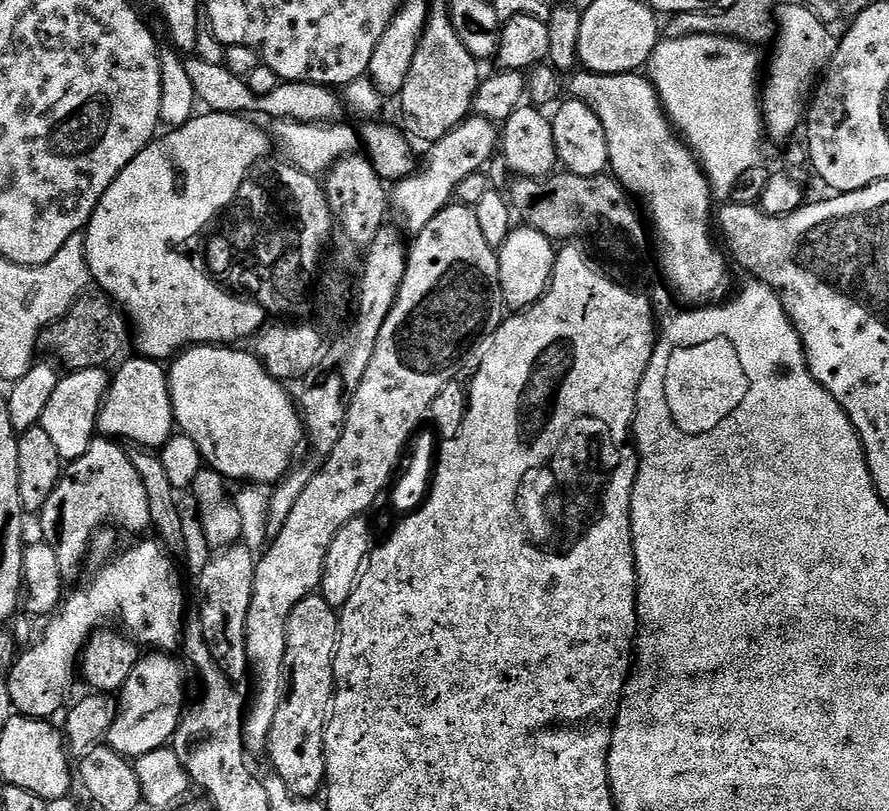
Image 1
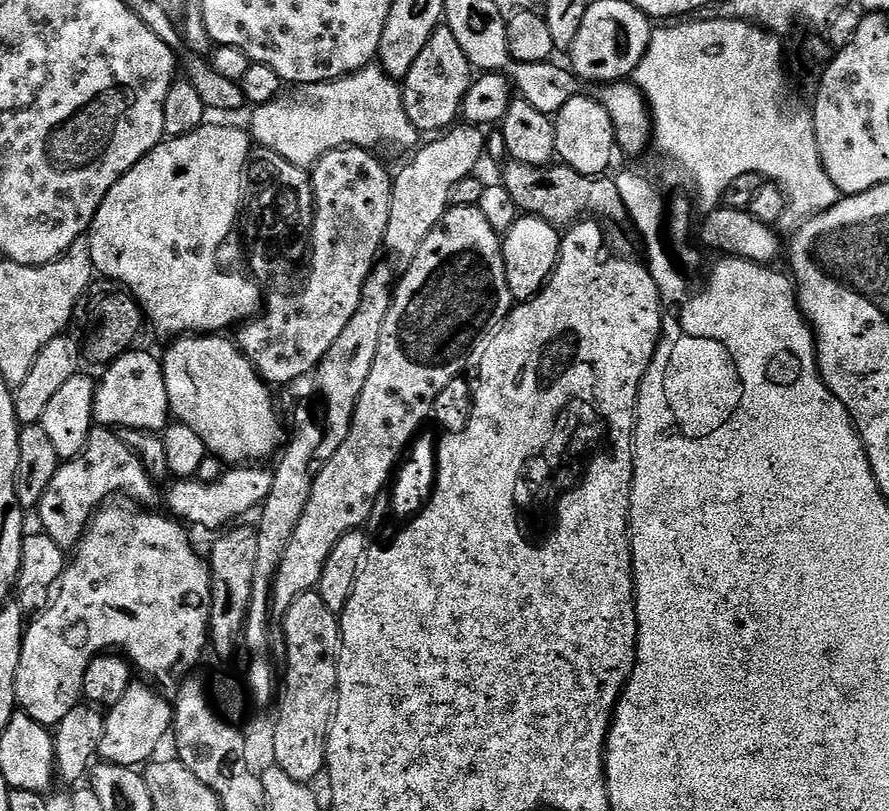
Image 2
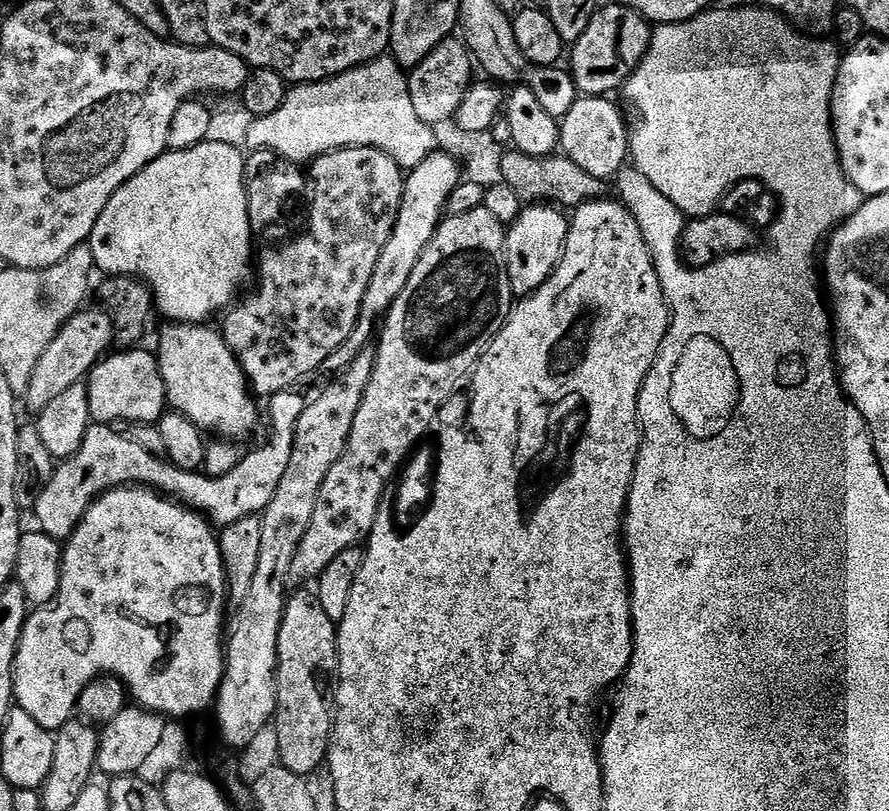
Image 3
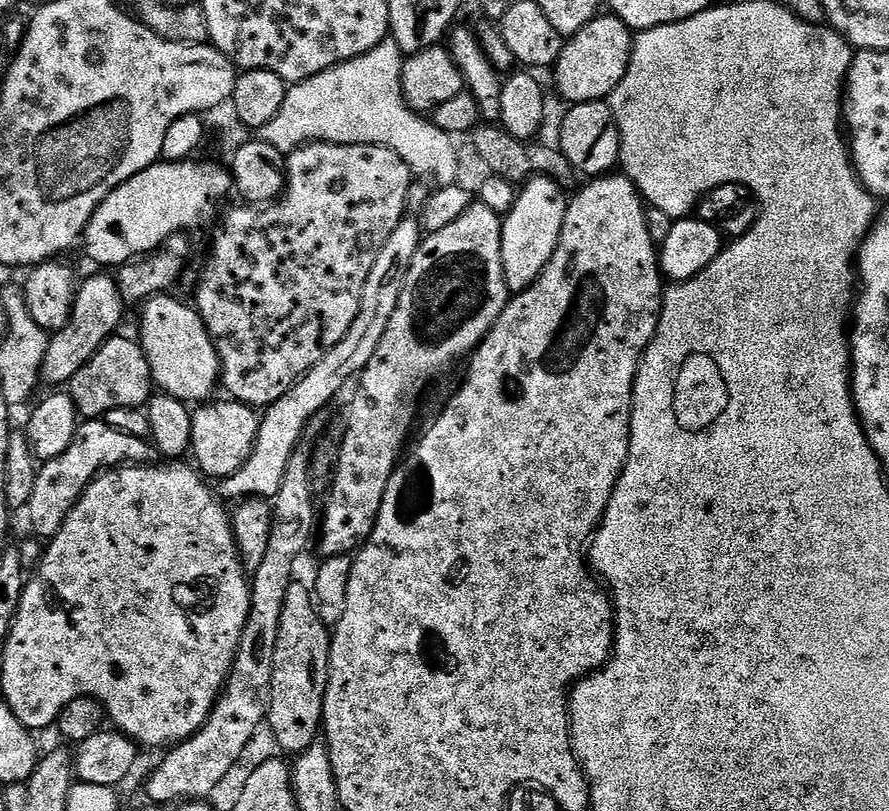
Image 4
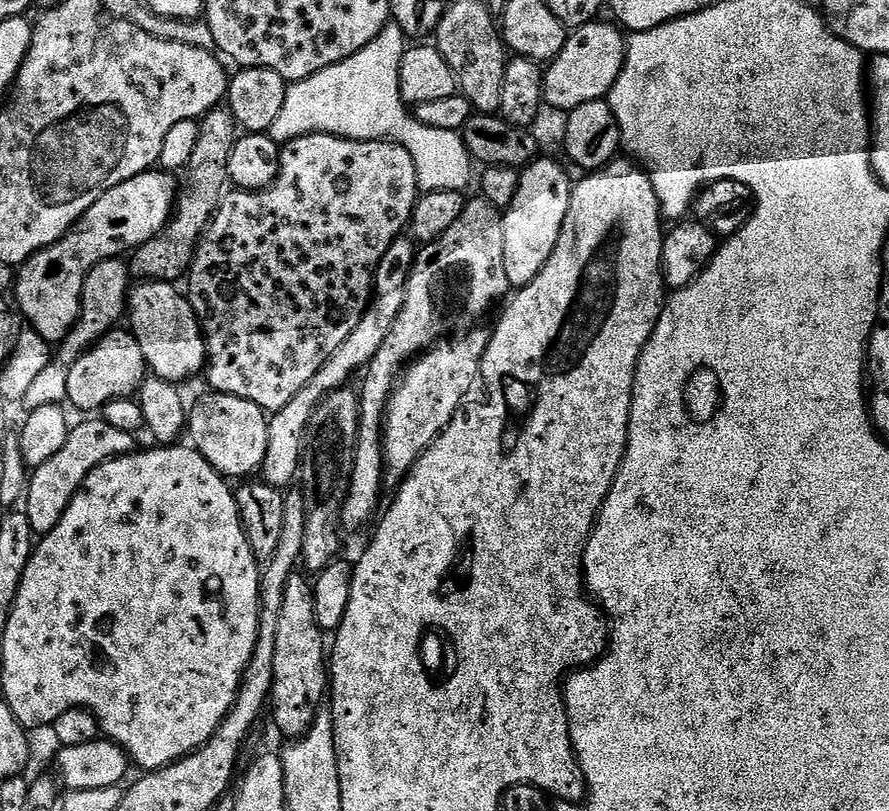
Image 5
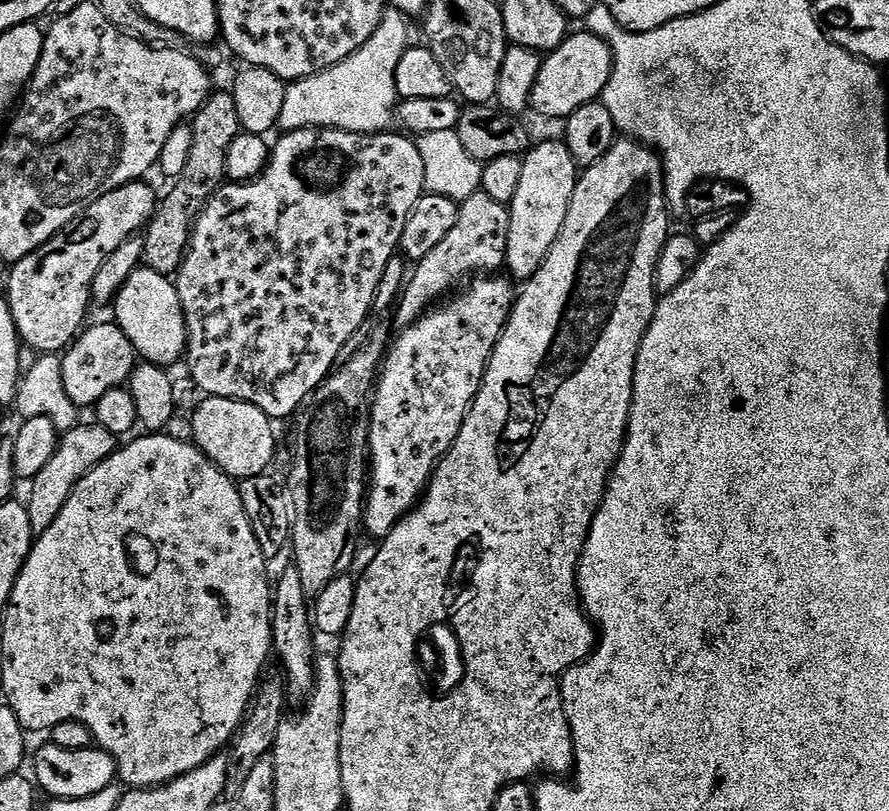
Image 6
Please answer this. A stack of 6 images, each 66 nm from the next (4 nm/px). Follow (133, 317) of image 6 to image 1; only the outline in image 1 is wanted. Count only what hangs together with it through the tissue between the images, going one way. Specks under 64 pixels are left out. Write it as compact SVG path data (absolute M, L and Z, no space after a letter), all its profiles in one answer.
M192 346L171 361L167 373L174 424L183 435L192 439L194 446L198 446L209 469L229 481L248 480L244 482L272 486L293 467L292 459L300 443L305 443L306 429L293 397L291 400L284 389L287 387L276 380L251 351L239 352L238 349L236 346Z

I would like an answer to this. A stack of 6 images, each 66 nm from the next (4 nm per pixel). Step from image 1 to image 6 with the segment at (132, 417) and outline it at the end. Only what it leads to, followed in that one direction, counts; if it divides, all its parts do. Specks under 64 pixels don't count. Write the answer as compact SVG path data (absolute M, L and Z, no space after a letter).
M114 322L85 327L62 356L62 380L71 402L80 410L91 409L109 390L122 388L132 379L138 357L130 338Z

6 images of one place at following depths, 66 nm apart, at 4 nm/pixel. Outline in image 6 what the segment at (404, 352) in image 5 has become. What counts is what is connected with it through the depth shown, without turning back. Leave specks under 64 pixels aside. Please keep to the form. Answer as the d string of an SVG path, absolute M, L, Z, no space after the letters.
M483 191L466 198L459 205L457 222L451 227L450 234L411 269L410 279L394 308L400 326L415 324L437 301L447 297L457 287L455 284L459 280L467 281L473 274L499 273L505 267L506 242L509 238L509 205L496 202Z

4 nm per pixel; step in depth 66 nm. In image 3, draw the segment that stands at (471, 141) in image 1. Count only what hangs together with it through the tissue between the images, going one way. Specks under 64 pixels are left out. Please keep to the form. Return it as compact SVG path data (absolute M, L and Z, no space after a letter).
M435 151L429 153L426 159L418 162L406 175L403 184L403 190L400 194L398 207L394 210L394 217L391 221L389 230L385 235L384 243L381 244L378 262L375 264L375 269L372 272L371 280L368 283L368 289L364 295L364 301L360 307L360 314L356 318L356 325L352 327L352 333L349 334L347 340L336 349L328 358L327 367L332 370L343 369L351 360L354 359L357 352L365 347L364 344L368 339L373 339L374 333L378 328L378 321L387 316L388 307L392 305L398 298L398 294L402 294L402 290L409 281L410 274L413 273L413 268L418 262L418 258L422 254L422 250L430 242L430 238L436 233L436 228L440 225L442 213L440 210L445 208L449 195L453 189L462 180L462 168L458 163L457 158L445 151Z

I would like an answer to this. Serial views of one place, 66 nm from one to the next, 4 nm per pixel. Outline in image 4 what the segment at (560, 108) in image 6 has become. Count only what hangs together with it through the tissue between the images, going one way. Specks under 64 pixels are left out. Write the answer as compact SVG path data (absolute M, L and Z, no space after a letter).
M597 15L588 25L583 26L576 36L565 43L554 65L557 88L555 91L561 100L573 105L611 97L618 82L622 82L626 74L632 57L633 43L633 29L614 15Z

